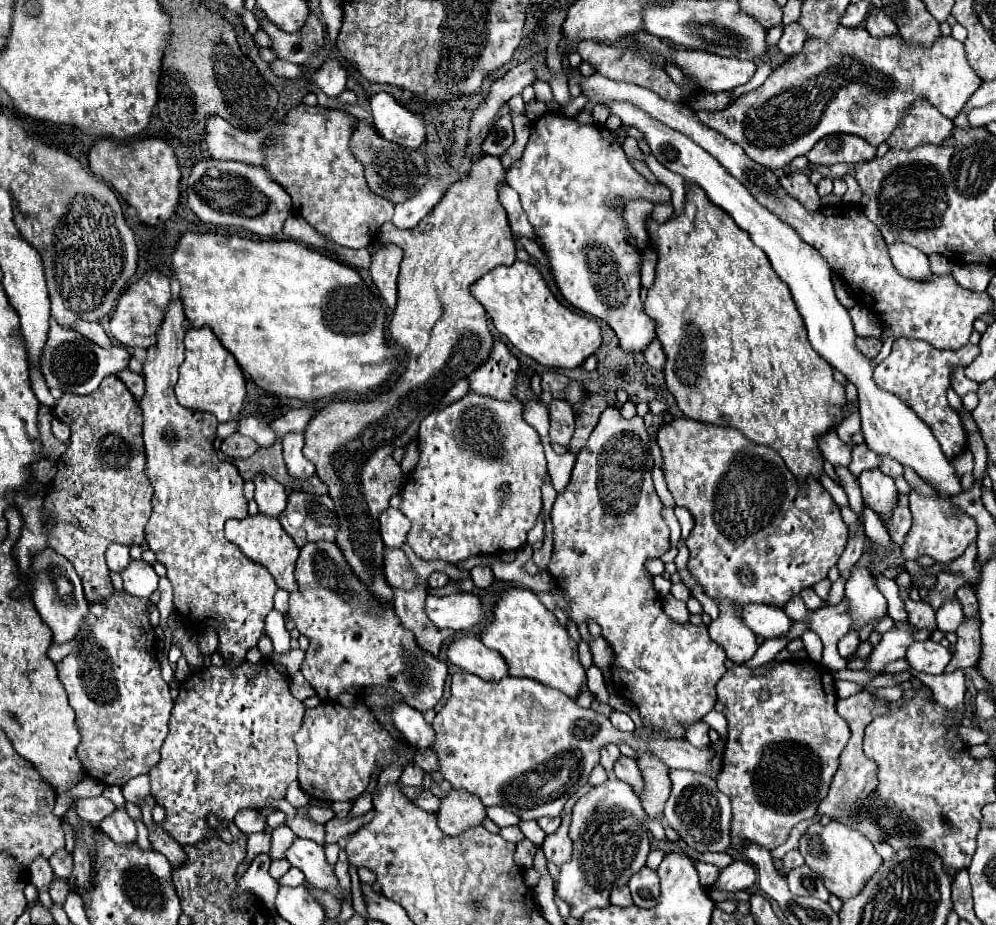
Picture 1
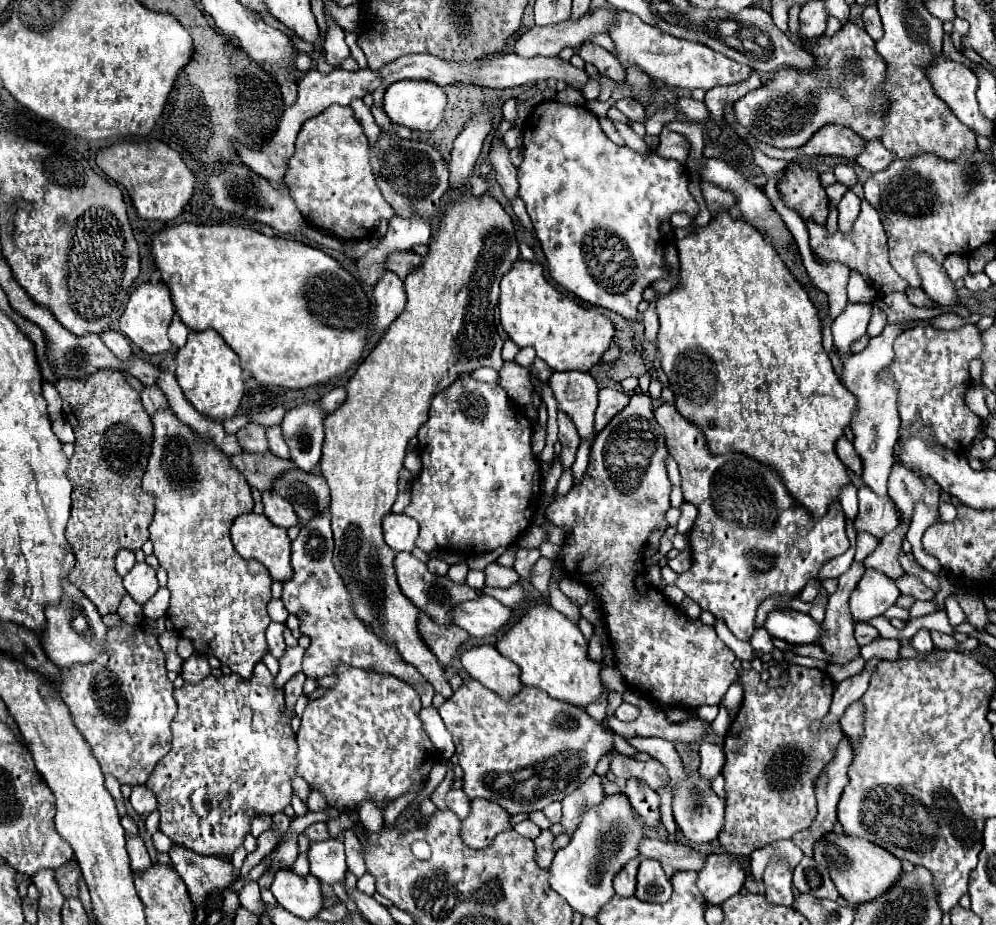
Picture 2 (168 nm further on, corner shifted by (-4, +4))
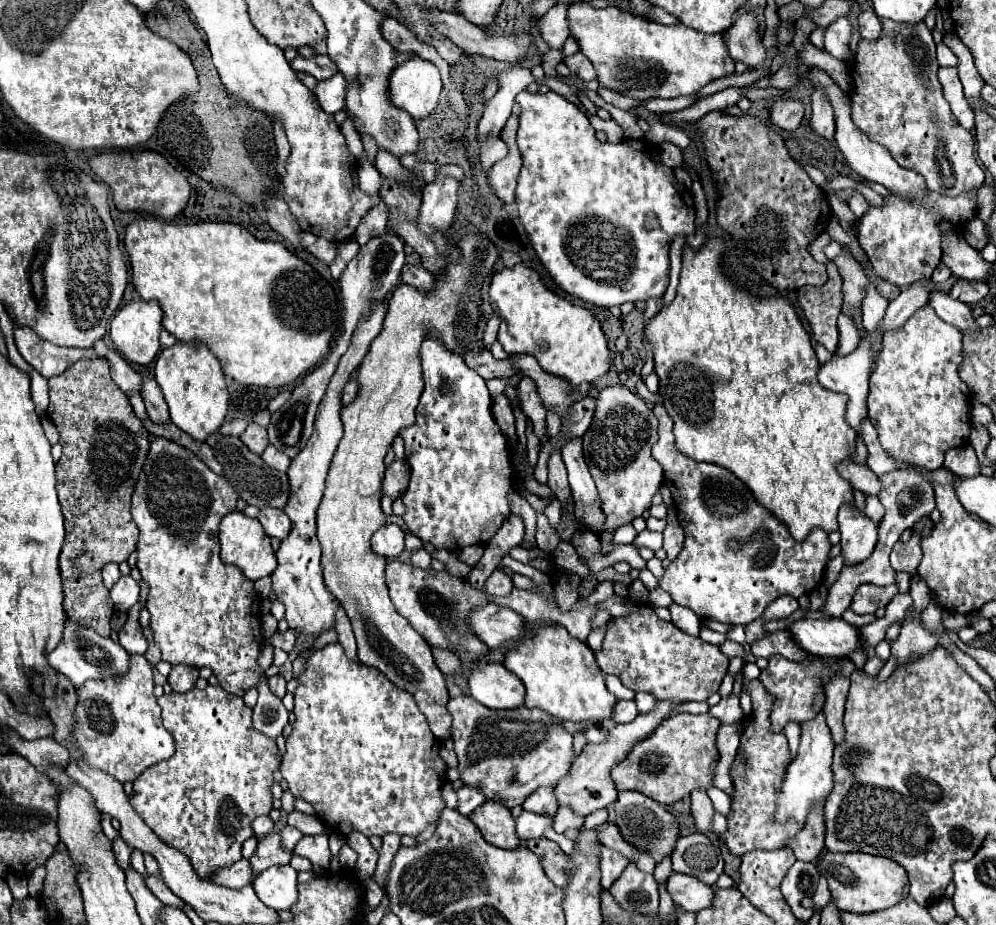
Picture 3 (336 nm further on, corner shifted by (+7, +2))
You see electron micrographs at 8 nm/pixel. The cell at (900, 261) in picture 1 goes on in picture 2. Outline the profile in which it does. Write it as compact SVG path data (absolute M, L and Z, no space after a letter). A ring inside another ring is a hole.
M921 252L915 256L913 262L917 264L917 272L921 276L921 288L925 290L925 294L941 306L947 304L951 306L957 300L957 290L949 280L945 268L937 264L937 260L933 262L929 254L921 254Z

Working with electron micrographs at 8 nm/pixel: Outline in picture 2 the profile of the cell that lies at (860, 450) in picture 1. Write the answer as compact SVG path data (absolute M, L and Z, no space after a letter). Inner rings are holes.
M887 324L885 330L871 338L867 348L859 354L841 356L845 388L857 396L857 410L851 420L851 430L855 434L853 446L863 462L863 482L879 496L887 494L887 476L895 462L893 444L899 438L899 414L897 414L897 386L891 380L877 380L877 374L887 368L893 360L893 340L903 332L903 324Z

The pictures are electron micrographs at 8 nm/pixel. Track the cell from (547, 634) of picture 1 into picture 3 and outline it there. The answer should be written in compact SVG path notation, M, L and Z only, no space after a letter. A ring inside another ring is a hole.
M540 626L528 640L518 642L514 650L506 654L504 666L514 672L526 686L526 706L540 708L558 720L594 722L602 724L612 718L612 710L618 702L604 684L604 674L596 664L594 652L570 636L562 626Z

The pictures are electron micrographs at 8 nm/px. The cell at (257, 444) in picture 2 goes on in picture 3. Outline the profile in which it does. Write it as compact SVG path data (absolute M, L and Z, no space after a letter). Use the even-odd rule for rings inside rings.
M254 422L248 424L248 428L246 428L246 432L240 436L240 440L242 440L252 452L256 452L256 454L262 454L262 452L266 450L266 446L268 446L266 428L262 428L262 426L254 424Z

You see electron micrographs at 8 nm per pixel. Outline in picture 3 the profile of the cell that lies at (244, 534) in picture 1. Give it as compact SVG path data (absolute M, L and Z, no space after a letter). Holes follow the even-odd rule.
M232 512L226 514L220 522L220 558L224 564L234 564L242 570L242 574L248 580L258 580L264 576L270 576L276 568L276 554L270 548L270 538L266 536L266 532L262 530L262 524L254 518L248 518L242 512Z

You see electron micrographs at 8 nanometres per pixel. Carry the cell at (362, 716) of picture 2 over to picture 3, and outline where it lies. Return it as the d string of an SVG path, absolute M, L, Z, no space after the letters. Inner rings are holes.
M338 642L326 644L320 650L302 650L300 654L306 654L306 664L304 670L298 674L298 688L294 690L294 714L296 714L296 722L292 724L292 734L286 740L286 752L282 758L282 776L288 782L288 792L292 792L294 798L302 798L308 804L312 804L316 816L334 832L340 834L350 834L352 830L362 832L364 836L384 836L388 832L394 834L408 834L408 836L418 836L422 830L426 830L428 824L438 824L442 810L446 808L446 802L442 798L442 786L446 782L446 764L440 758L440 748L438 748L438 740L436 740L436 748L434 748L434 736L428 728L428 722L424 718L424 714L420 714L414 698L404 692L398 690L380 670L376 668L368 668L364 664L358 662L350 662L342 650L342 646Z

